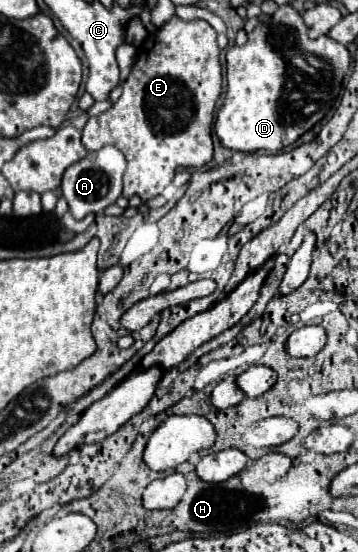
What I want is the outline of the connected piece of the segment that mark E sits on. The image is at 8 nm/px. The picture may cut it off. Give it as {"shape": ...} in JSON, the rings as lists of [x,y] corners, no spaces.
{"shape":[[[172,16],[160,30],[148,34],[148,38],[144,40],[144,44],[138,48],[138,60],[136,60],[136,64],[132,66],[132,72],[130,72],[130,76],[128,76],[126,82],[124,82],[124,92],[122,92],[122,96],[120,96],[106,112],[102,112],[100,116],[94,116],[94,118],[90,118],[90,120],[86,122],[86,126],[84,126],[84,130],[82,130],[82,144],[84,144],[90,152],[96,152],[96,150],[100,150],[100,148],[106,146],[106,144],[112,144],[112,146],[116,146],[118,150],[124,152],[128,166],[126,166],[126,172],[124,172],[124,192],[122,192],[122,194],[124,194],[126,198],[138,196],[142,202],[146,202],[146,200],[150,200],[150,198],[162,194],[162,190],[172,182],[172,178],[174,178],[174,174],[176,174],[178,168],[200,168],[200,166],[208,164],[208,162],[212,160],[212,154],[214,154],[214,146],[212,146],[214,106],[216,106],[216,100],[218,100],[218,96],[220,96],[220,92],[222,92],[222,68],[220,68],[218,56],[220,56],[220,48],[218,48],[218,44],[216,44],[216,32],[214,32],[214,28],[212,28],[206,20],[188,20],[188,22],[184,22],[184,20],[180,20],[178,16]]]}

